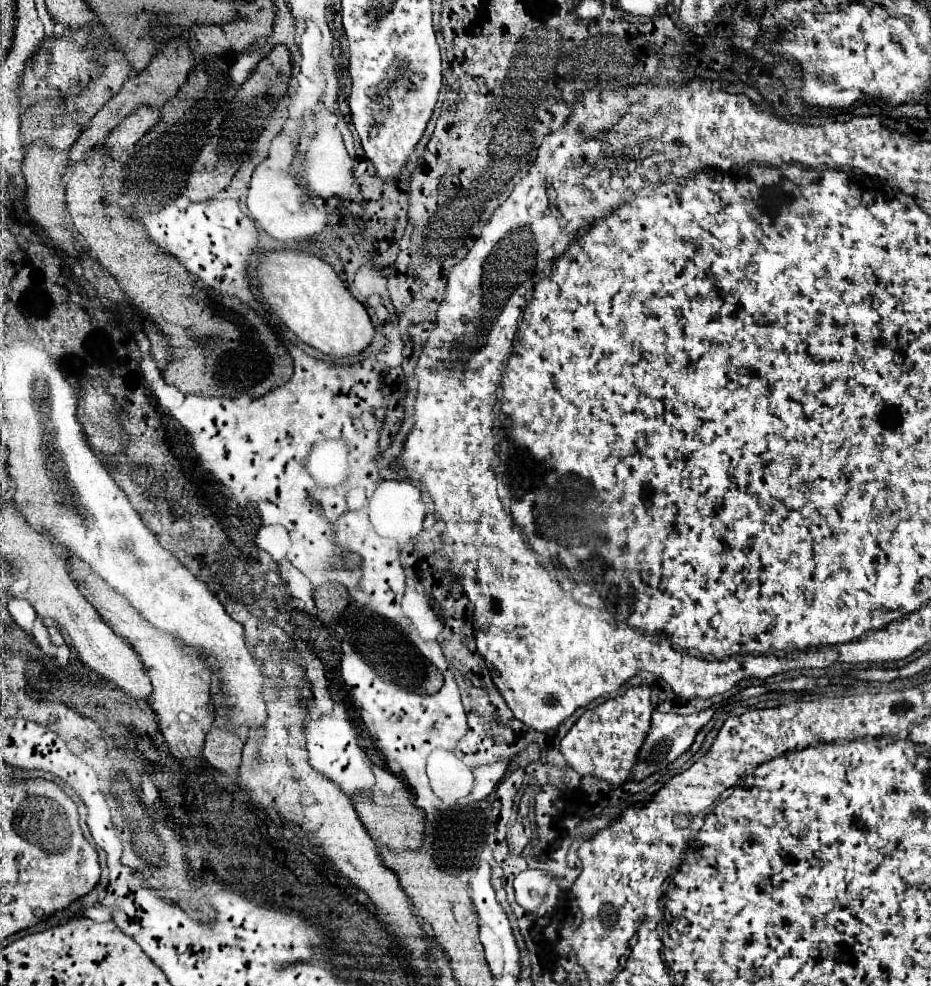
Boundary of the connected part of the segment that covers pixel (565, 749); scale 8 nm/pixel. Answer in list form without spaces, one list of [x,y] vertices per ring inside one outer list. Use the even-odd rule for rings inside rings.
[[[649,686],[629,688],[623,696],[609,698],[591,710],[585,710],[581,718],[571,726],[571,730],[561,740],[561,754],[579,774],[593,774],[621,786],[629,780],[633,766],[637,764],[637,752],[643,746],[649,726],[651,726],[651,700]]]

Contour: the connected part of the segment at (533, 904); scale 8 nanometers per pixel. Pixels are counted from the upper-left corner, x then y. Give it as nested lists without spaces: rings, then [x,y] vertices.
[[[525,870],[525,872],[521,872],[513,882],[517,902],[529,912],[537,910],[539,904],[543,902],[543,898],[545,898],[545,894],[547,894],[549,882],[551,882],[551,876],[543,870]]]

